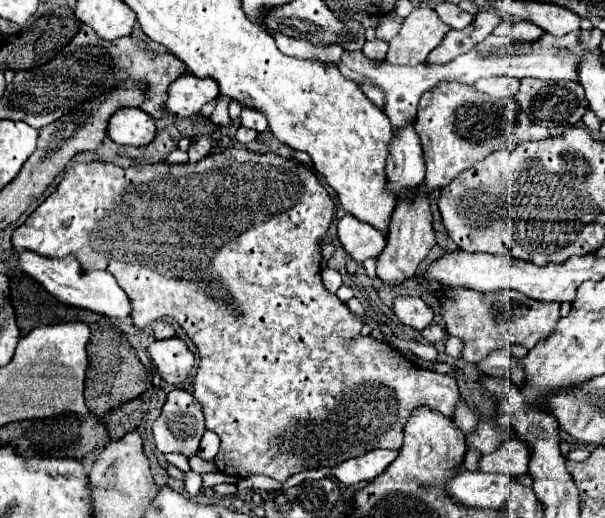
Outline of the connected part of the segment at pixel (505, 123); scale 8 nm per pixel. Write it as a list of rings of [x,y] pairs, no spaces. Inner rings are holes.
[[[442,82],[438,84],[438,88],[422,94],[414,128],[418,128],[418,136],[422,140],[426,186],[430,190],[444,188],[462,170],[490,156],[494,150],[506,148],[508,144],[516,146],[526,140],[546,140],[550,136],[550,130],[534,124],[522,112],[522,108],[514,104],[514,100],[490,100],[488,94],[478,92],[474,86],[454,82]],[[490,126],[492,130],[488,130]]]

